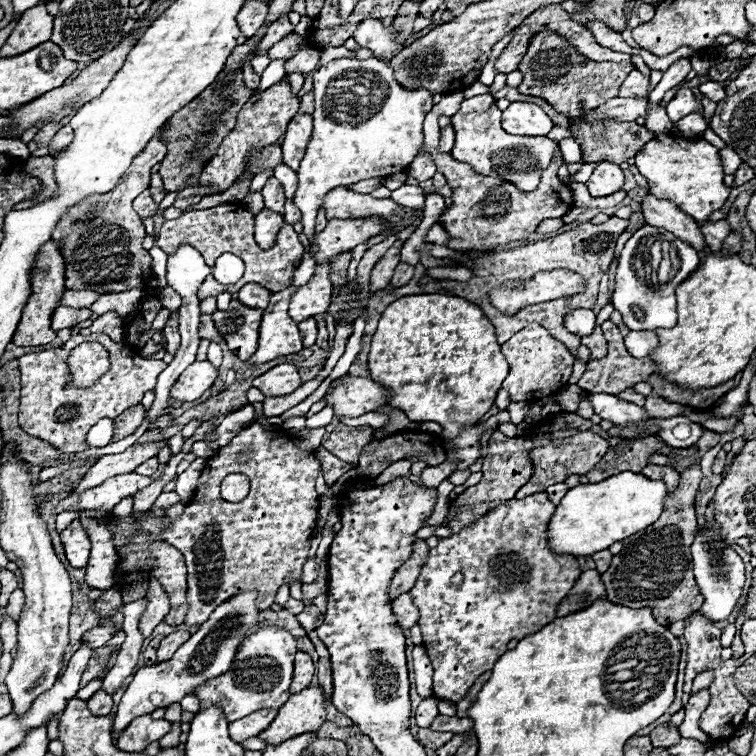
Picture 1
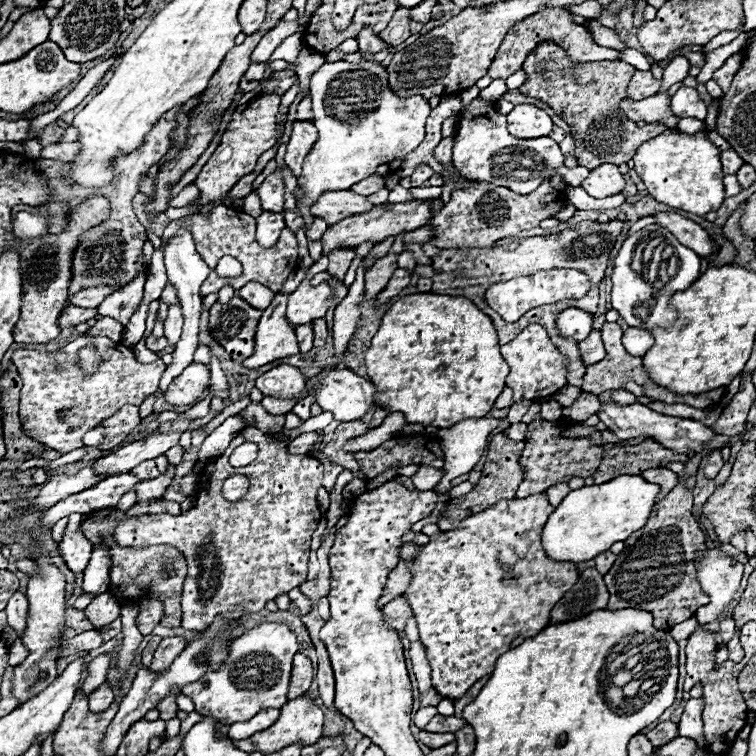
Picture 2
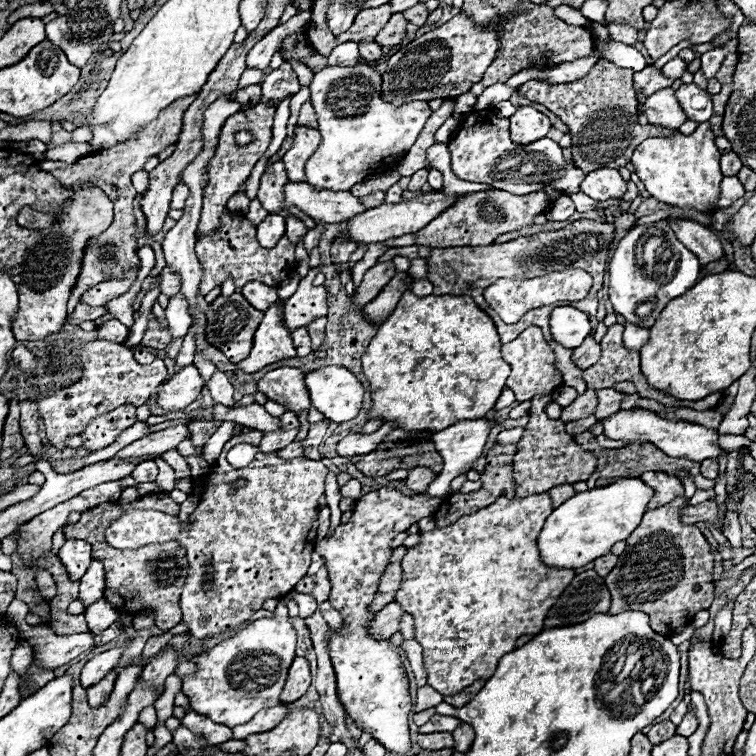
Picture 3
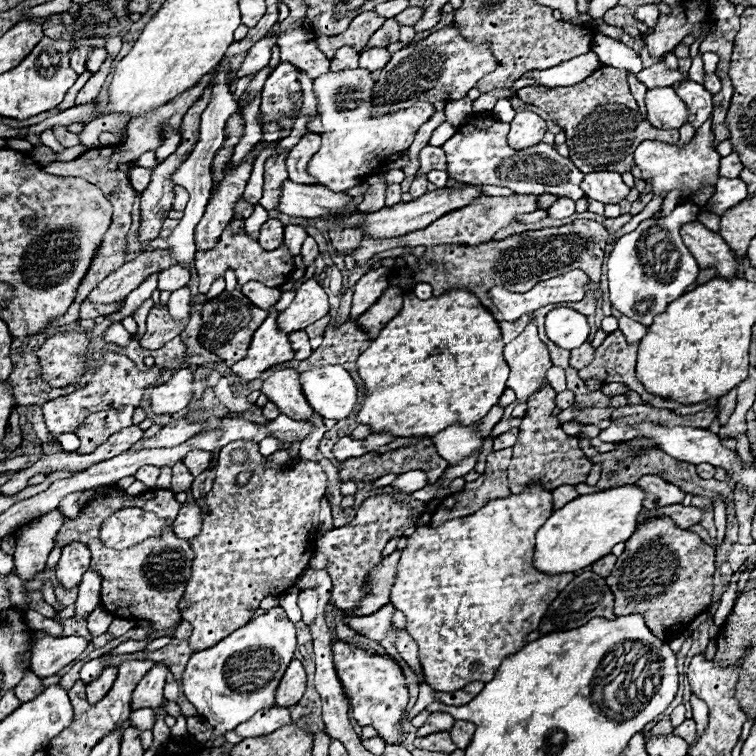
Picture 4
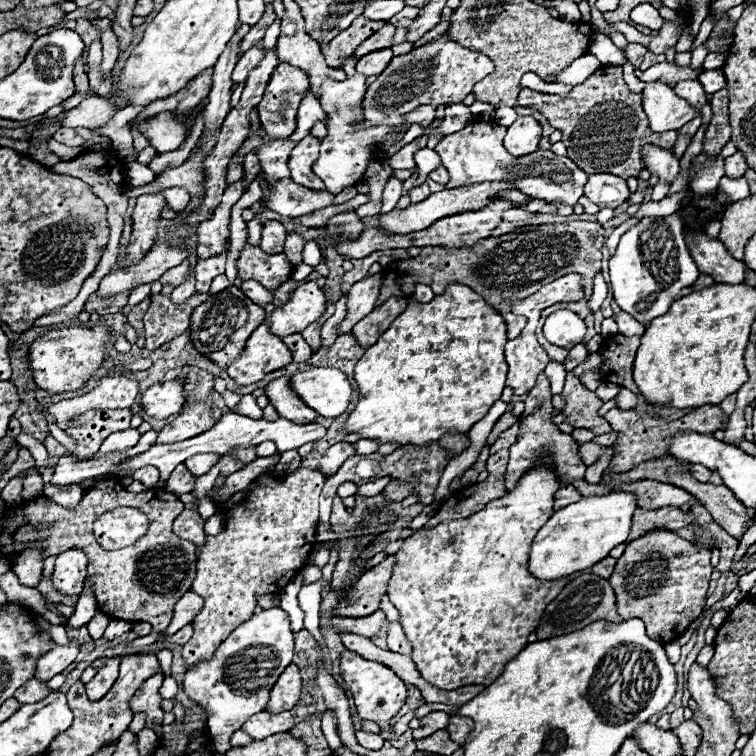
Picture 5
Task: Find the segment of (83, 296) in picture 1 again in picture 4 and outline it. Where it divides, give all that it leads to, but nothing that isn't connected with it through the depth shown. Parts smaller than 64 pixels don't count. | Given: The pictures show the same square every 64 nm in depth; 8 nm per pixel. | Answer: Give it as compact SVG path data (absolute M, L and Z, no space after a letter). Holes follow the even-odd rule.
M152 250L142 252L134 260L126 262L118 270L114 270L110 276L106 276L88 296L92 302L116 302L118 298L126 298L134 288L138 288L148 276L160 274L162 270L168 270L176 266L178 262L172 258L168 250Z

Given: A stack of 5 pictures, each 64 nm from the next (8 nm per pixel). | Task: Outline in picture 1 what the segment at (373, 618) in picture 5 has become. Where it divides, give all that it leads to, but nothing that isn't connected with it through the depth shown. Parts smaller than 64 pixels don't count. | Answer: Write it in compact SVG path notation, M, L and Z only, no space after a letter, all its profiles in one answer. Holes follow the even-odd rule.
M400 594L396 600L390 602L392 606L392 614L396 616L396 624L404 630L408 630L410 626L414 626L418 622L418 608L412 604L412 596Z

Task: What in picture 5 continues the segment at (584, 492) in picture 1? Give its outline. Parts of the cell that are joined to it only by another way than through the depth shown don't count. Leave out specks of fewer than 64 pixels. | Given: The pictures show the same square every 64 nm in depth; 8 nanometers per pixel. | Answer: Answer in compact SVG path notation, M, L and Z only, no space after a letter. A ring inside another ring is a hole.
M610 492L604 496L588 496L580 498L578 502L554 512L554 516L546 522L542 530L538 530L532 546L530 546L530 558L528 558L528 572L538 578L538 580L558 580L564 576L570 576L572 572L580 572L586 568L592 568L598 564L602 558L608 556L608 552L626 542L630 534L630 524L632 524L632 512L636 508L636 498L634 494L628 492Z

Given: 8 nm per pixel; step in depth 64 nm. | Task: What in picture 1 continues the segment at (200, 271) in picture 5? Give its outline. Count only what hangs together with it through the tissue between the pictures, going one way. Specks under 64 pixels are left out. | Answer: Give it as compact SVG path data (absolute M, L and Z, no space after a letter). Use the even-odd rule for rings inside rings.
M220 204L220 206L208 208L208 210L192 210L192 212L184 212L176 220L166 220L160 228L156 244L164 252L172 252L172 250L176 250L176 246L182 240L190 242L190 246L194 246L204 256L208 266L214 266L216 258L224 252L232 252L232 254L240 256L246 264L246 272L236 284L224 286L224 284L218 284L214 280L214 276L208 276L208 280L204 280L204 284L198 290L200 300L204 300L206 296L218 296L220 292L232 292L234 294L248 282L256 282L256 284L260 284L260 286L264 286L272 292L284 290L284 288L290 286L294 270L298 268L298 264L302 262L302 256L304 256L304 246L300 244L298 234L294 232L294 228L290 224L282 226L282 230L278 232L276 244L270 250L262 250L254 242L254 214L250 214L240 204Z

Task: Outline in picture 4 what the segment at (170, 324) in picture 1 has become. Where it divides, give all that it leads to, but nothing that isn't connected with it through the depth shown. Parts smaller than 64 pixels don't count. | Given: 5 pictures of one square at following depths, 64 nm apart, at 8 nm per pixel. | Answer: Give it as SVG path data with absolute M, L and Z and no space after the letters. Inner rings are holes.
M182 286L172 292L172 296L168 300L168 310L174 320L188 320L190 318L190 314L188 314L190 298L192 298L192 292L188 286Z

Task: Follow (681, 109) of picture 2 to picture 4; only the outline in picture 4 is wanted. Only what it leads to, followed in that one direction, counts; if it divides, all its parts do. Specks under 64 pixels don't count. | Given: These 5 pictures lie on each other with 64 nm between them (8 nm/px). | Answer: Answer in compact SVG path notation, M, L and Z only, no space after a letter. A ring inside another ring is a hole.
M692 80L680 82L676 94L686 102L690 110L690 123L694 129L698 129L712 114L712 94L706 92L702 84Z

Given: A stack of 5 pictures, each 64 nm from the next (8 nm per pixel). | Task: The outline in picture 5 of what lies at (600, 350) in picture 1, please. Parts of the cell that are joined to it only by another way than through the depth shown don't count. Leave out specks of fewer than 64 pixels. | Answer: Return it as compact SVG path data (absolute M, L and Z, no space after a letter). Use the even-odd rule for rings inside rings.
M576 344L576 346L568 352L568 356L566 356L566 360L564 360L564 368L566 368L566 370L576 368L580 362L586 360L586 356L588 356L586 346L584 346L584 344Z

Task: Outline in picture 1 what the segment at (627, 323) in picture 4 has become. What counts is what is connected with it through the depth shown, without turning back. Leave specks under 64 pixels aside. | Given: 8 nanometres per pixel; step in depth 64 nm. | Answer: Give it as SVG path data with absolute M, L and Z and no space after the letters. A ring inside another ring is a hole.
M628 332L628 336L624 338L624 344L628 348L628 352L634 358L646 358L656 346L658 346L658 336L654 332Z

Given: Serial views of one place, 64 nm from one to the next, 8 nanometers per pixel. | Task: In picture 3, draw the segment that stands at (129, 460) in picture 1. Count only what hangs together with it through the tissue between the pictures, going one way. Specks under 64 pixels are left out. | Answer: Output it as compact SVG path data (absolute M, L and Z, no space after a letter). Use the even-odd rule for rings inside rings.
M186 424L170 426L166 430L148 434L144 438L128 444L116 456L120 456L120 458L142 458L142 456L148 456L148 454L162 454L162 452L176 448L180 442L184 442L190 436L192 436L192 432L188 430Z

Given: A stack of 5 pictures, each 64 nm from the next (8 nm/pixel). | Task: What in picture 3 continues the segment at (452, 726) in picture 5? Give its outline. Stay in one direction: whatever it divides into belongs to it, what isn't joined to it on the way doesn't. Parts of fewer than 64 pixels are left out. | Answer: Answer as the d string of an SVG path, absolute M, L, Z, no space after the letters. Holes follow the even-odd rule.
M460 722L460 726L452 732L454 734L454 742L456 742L456 750L458 752L468 752L474 740L474 728L466 722Z

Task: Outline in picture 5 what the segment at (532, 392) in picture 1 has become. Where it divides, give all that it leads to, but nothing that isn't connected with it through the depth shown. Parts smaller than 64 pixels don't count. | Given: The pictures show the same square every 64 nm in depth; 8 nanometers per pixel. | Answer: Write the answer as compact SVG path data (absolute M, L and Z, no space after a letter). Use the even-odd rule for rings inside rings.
M516 314L526 317L527 325L522 334L514 340L508 340L506 344L506 363L508 365L508 374L506 384L513 388L514 392L520 396L520 394L528 394L532 390L532 386L536 384L536 378L540 372L544 372L546 364L548 364L548 354L542 350L542 346L538 344L536 334L534 330L537 328L537 324L540 318L540 314Z

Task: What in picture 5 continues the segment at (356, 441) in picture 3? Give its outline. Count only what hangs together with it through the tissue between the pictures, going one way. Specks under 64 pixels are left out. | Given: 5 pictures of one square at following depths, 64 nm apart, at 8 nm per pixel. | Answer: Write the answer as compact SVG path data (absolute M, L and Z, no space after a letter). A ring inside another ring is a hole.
M338 442L338 444L330 446L330 448L322 454L320 464L316 466L316 470L322 472L322 476L330 478L330 476L334 476L334 472L338 472L338 468L342 466L342 462L344 462L346 458L354 456L354 454L356 454L356 452L354 452L354 446L352 446L352 444Z

